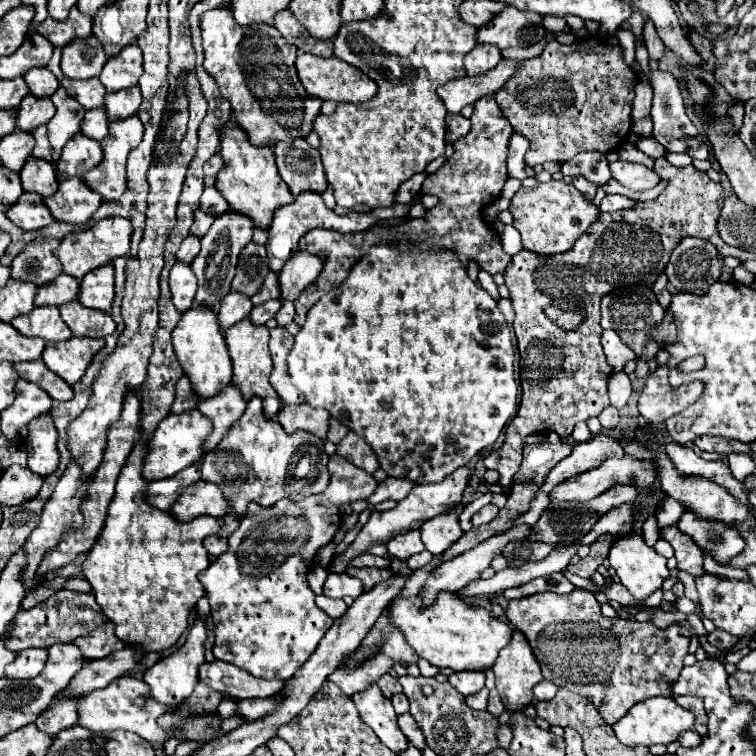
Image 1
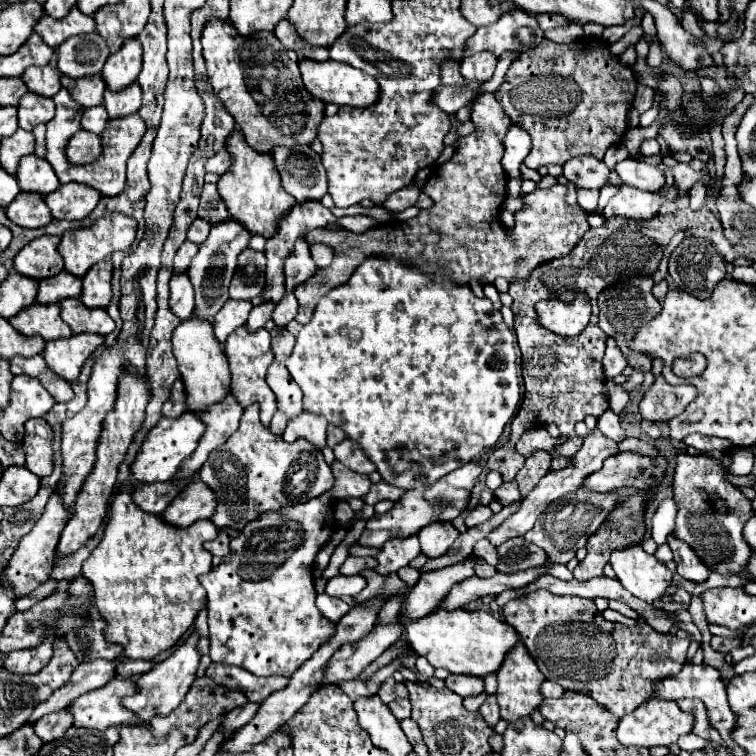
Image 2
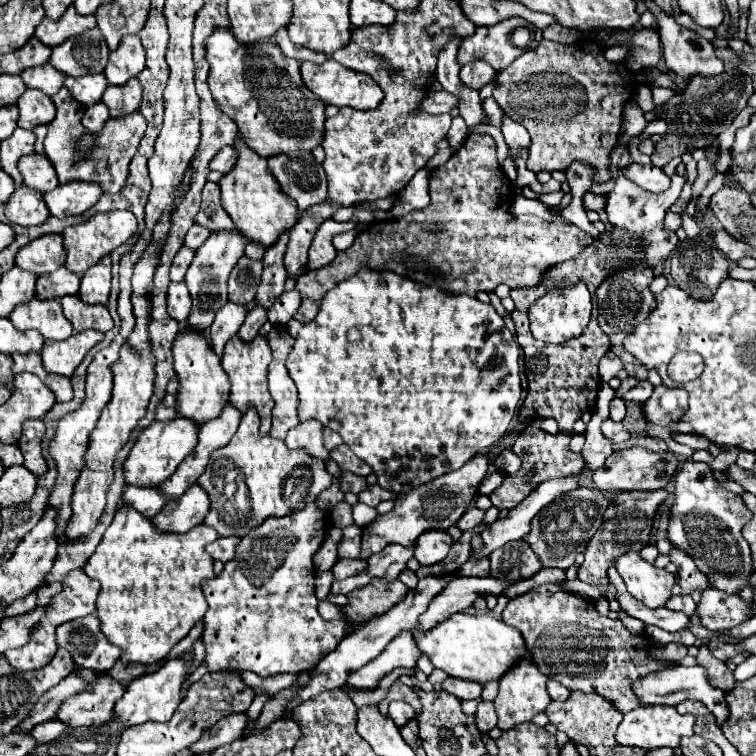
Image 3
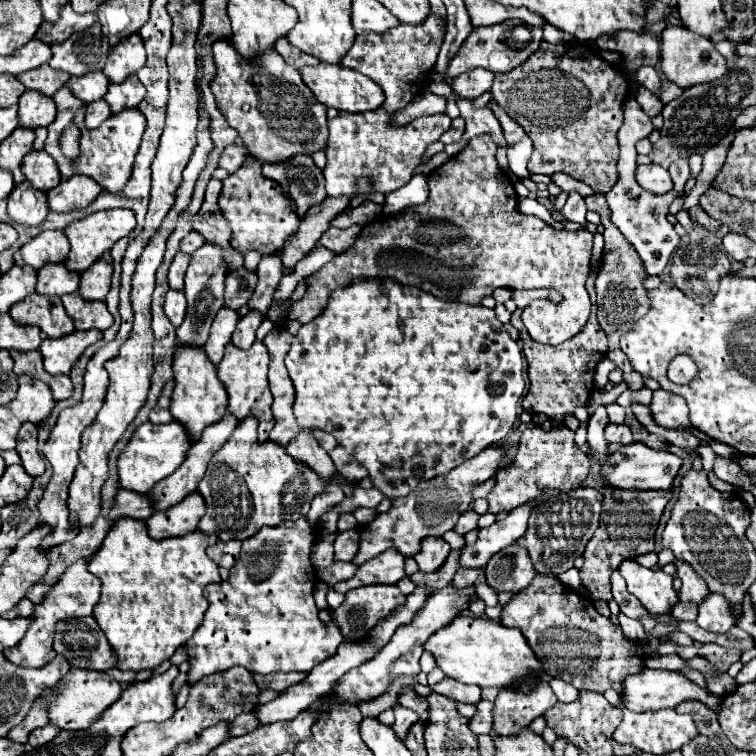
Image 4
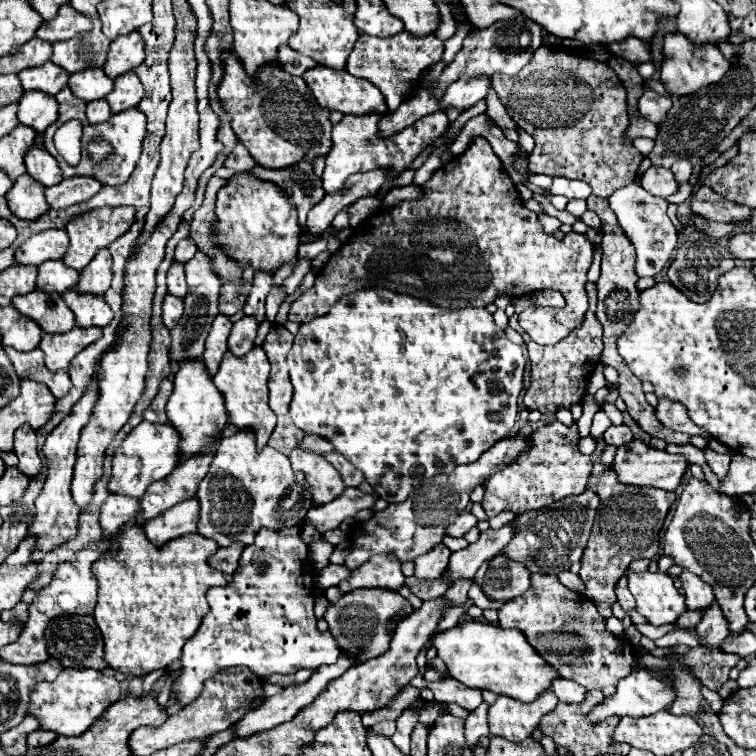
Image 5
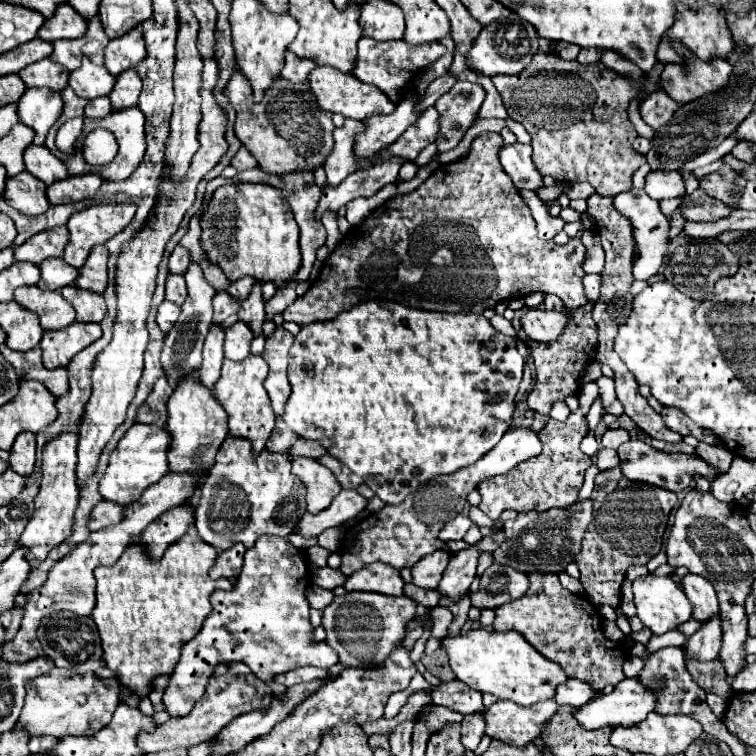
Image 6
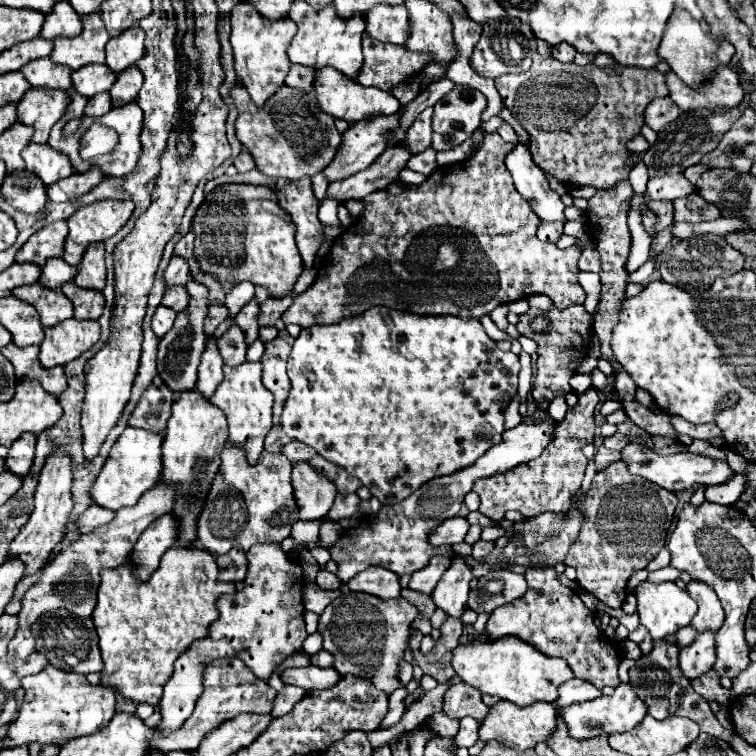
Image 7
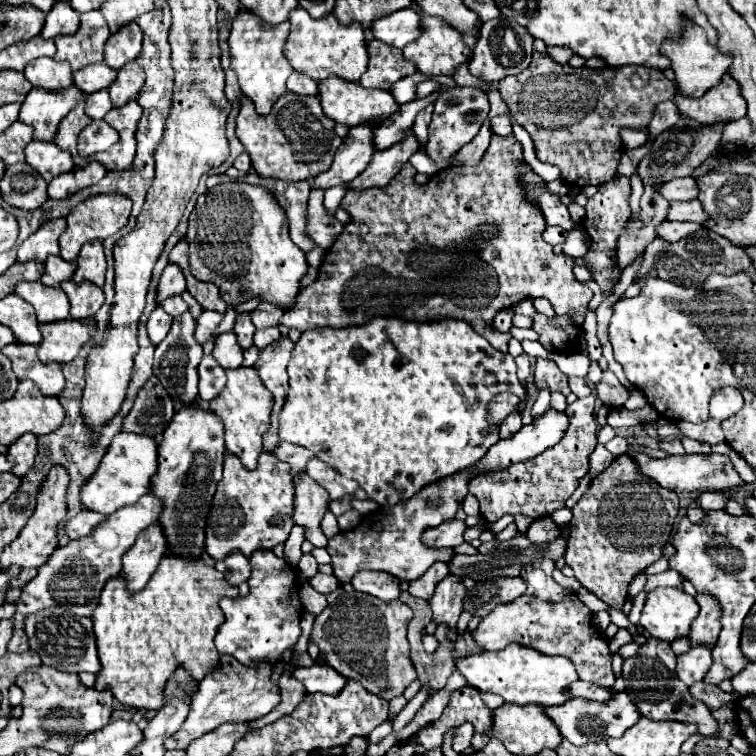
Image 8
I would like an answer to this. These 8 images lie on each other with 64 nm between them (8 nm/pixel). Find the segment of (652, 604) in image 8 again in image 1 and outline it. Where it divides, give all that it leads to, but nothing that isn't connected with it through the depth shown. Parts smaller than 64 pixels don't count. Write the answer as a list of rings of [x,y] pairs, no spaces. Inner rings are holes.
[[[636,532],[616,540],[608,558],[620,582],[640,600],[660,590],[664,580],[670,576],[666,558],[656,554],[654,548],[646,546],[644,538]]]

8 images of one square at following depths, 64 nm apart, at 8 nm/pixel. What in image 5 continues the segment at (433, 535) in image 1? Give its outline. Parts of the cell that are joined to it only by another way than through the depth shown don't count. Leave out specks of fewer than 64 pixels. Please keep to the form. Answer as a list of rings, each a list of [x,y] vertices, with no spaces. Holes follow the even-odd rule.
[[[440,544],[432,552],[428,552],[424,556],[418,556],[414,560],[414,576],[422,582],[432,582],[432,580],[440,578],[448,568],[450,554],[452,552],[444,544]]]

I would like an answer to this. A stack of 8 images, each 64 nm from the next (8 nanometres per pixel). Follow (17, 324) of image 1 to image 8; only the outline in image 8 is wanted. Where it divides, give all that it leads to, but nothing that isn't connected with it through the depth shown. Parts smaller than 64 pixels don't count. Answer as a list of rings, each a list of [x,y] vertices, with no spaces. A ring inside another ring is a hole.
[[[22,280],[16,284],[16,294],[34,306],[38,322],[54,322],[66,320],[70,314],[70,304],[60,288],[48,288],[40,282]]]

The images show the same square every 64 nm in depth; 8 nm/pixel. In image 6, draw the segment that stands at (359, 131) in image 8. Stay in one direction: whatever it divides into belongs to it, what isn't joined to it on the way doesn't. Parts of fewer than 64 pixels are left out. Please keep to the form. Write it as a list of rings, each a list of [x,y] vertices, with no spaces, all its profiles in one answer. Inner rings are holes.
[[[418,94],[398,102],[396,110],[386,116],[370,116],[364,120],[366,130],[356,136],[356,156],[376,156],[380,148],[396,142],[398,136],[416,122],[420,116],[414,112],[414,104],[418,102]]]

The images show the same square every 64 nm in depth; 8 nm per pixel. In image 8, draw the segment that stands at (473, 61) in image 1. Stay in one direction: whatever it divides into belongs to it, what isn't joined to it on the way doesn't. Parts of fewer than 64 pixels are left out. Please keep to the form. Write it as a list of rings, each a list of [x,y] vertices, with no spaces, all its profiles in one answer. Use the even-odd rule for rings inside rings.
[[[454,86],[446,88],[438,100],[434,102],[434,114],[432,122],[428,126],[428,142],[424,146],[424,152],[428,154],[430,160],[434,160],[438,170],[444,170],[450,166],[450,156],[456,154],[464,144],[468,144],[480,130],[480,126],[488,120],[490,112],[490,102],[482,90],[476,88],[464,88],[464,86]]]

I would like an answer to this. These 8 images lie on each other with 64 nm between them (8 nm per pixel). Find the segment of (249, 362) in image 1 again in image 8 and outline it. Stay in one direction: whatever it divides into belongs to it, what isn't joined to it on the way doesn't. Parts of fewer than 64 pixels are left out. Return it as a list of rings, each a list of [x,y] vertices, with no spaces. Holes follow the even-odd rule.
[[[236,368],[226,370],[228,382],[218,398],[210,402],[210,410],[222,420],[224,424],[224,440],[226,440],[226,452],[240,458],[244,468],[254,470],[257,459],[264,452],[263,436],[270,426],[270,410],[274,404],[272,394],[268,388],[260,382],[254,368]]]

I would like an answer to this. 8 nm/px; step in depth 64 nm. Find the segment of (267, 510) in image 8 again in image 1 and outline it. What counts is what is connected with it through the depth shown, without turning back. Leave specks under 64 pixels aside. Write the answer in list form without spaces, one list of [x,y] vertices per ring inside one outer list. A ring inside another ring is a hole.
[[[252,398],[242,418],[222,438],[220,446],[206,454],[200,464],[200,472],[202,480],[220,486],[224,498],[228,500],[226,514],[234,512],[236,520],[240,520],[240,516],[248,512],[250,502],[268,508],[282,498],[304,500],[312,494],[324,492],[330,480],[326,464],[328,456],[324,452],[324,440],[312,436],[310,432],[294,432],[288,436],[276,418],[268,420],[262,414],[262,400]],[[302,456],[310,456],[310,472],[306,478],[296,478],[294,470]]]

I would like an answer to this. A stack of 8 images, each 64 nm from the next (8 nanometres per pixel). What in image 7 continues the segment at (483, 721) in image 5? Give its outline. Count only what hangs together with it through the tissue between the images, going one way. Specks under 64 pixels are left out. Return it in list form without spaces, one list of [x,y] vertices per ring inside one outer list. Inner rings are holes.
[[[474,718],[460,720],[460,730],[454,738],[454,744],[458,748],[470,748],[478,740],[478,728],[480,728],[480,724],[476,724]]]

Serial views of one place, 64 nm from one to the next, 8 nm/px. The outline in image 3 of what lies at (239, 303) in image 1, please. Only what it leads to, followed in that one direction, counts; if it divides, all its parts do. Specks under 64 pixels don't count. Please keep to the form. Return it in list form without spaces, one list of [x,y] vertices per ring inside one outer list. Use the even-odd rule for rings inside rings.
[[[228,302],[224,304],[224,308],[220,308],[220,312],[216,312],[216,318],[210,328],[210,346],[218,356],[222,356],[224,344],[238,332],[244,318],[246,318],[246,308],[240,304]]]

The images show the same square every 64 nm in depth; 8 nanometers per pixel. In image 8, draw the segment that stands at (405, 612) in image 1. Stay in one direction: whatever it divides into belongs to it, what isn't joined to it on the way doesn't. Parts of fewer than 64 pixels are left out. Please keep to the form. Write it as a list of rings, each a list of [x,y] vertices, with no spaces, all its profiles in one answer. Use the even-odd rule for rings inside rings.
[[[508,644],[498,652],[480,652],[458,660],[458,670],[466,676],[468,684],[480,692],[500,694],[510,704],[538,704],[560,706],[570,700],[568,688],[578,678],[574,664],[564,656],[546,656],[520,644]]]

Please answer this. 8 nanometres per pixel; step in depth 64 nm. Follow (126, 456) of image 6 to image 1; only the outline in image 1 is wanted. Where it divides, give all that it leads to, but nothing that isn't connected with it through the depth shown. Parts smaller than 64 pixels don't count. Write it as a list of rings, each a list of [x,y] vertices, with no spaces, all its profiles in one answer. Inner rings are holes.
[[[196,408],[190,412],[182,412],[182,414],[168,414],[158,424],[152,438],[148,440],[148,454],[146,454],[144,466],[142,466],[144,480],[148,480],[148,482],[164,480],[188,466],[192,466],[196,460],[200,460],[202,442],[206,440],[206,436],[210,432],[212,432],[212,422],[206,416],[202,416]]]

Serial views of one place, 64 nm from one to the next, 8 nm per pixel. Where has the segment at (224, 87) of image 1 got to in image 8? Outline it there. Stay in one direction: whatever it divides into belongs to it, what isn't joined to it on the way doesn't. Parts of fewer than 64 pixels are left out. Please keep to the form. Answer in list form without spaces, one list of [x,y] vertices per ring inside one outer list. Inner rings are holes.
[[[286,92],[272,108],[268,116],[256,116],[254,104],[244,96],[242,108],[236,120],[236,136],[250,154],[252,168],[260,178],[278,180],[308,180],[316,178],[332,166],[336,148],[342,138],[334,132],[334,122],[324,116],[320,100],[312,96],[298,96]]]

